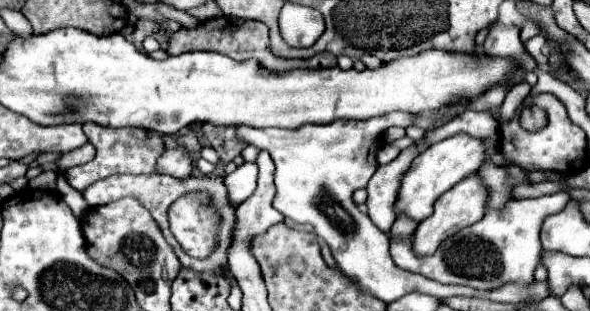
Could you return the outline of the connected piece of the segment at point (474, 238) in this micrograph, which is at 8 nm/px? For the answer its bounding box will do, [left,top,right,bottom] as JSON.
[391,191,571,291]

